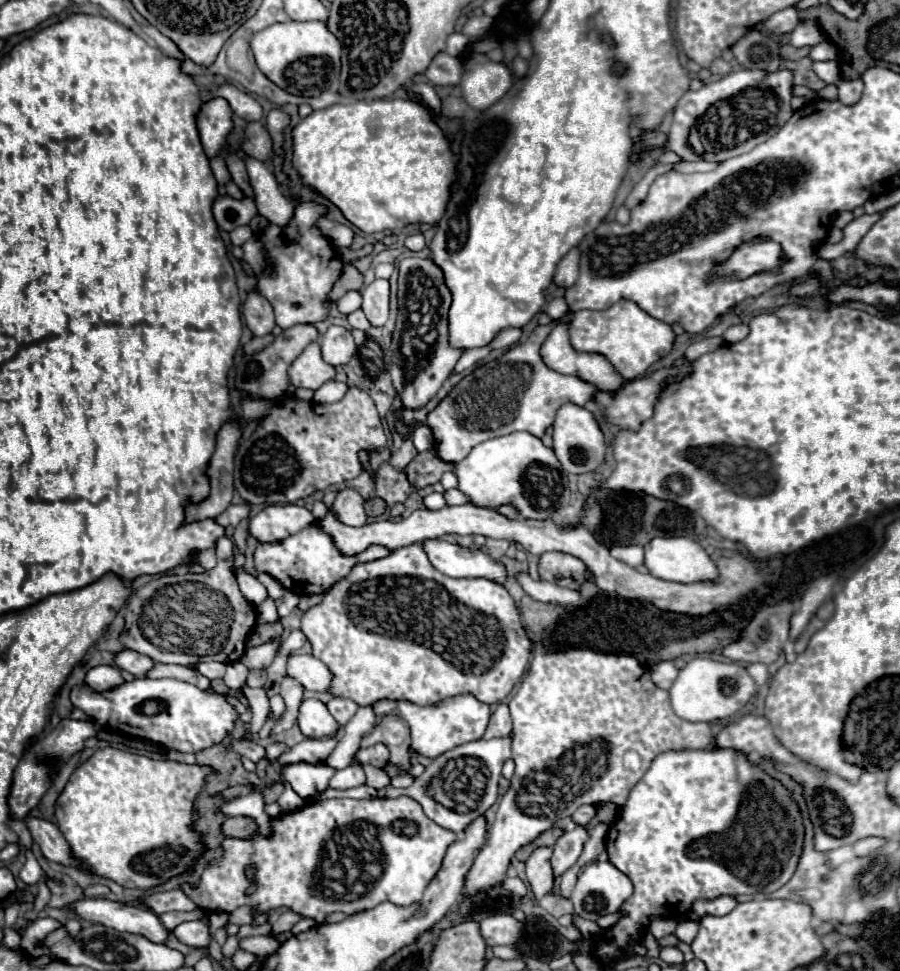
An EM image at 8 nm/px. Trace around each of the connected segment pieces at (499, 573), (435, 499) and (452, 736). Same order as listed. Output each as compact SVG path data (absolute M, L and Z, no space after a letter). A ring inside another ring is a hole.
M442 539L424 541L424 551L430 563L448 577L464 579L488 579L498 585L506 585L508 571L506 565L492 559L488 553L478 549L468 549L458 543L448 543Z
M430 493L430 495L424 497L424 507L434 509L434 511L442 509L442 507L446 507L446 499L444 499L442 493Z
M454 695L454 697L440 701L438 705L426 705L426 707L414 705L410 701L398 701L398 703L400 703L400 715L412 727L410 729L410 733L412 733L410 747L416 753L430 757L430 759L442 755L458 745L482 739L488 719L490 719L490 707L470 695Z

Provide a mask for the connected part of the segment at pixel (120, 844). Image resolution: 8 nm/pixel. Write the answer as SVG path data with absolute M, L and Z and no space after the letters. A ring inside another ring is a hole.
M106 747L106 749L98 749L88 761L84 761L70 777L66 789L62 791L62 795L58 797L58 805L56 805L56 825L58 829L62 829L62 835L68 839L72 851L76 857L80 857L84 861L86 867L94 869L96 875L100 877L106 877L106 879L112 879L116 881L118 885L122 887L128 887L128 889L142 889L142 891L150 891L166 881L170 881L172 877L176 875L184 875L188 871L192 871L192 867L196 865L196 861L206 853L206 847L202 843L202 835L196 831L196 819L198 819L198 809L194 807L196 805L196 799L198 795L204 791L204 781L210 777L212 773L212 767L208 765L188 765L188 763L176 763L176 761L156 761L156 759L148 759L144 755L134 755L134 753L128 753L128 751L120 751L120 749L114 749L114 747Z

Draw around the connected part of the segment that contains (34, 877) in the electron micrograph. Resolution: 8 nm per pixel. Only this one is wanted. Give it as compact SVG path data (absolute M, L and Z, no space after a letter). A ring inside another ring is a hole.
M26 849L26 862L18 874L19 879L28 886L34 885L34 883L38 883L38 879L42 877L42 873L44 871L38 865L36 857L32 855L32 851Z

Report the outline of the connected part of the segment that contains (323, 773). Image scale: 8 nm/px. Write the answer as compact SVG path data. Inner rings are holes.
M296 763L282 767L282 777L290 783L290 787L296 791L298 797L304 799L304 803L310 803L310 797L316 797L318 793L328 789L330 777L336 773L336 769L328 765L308 765L308 763Z

